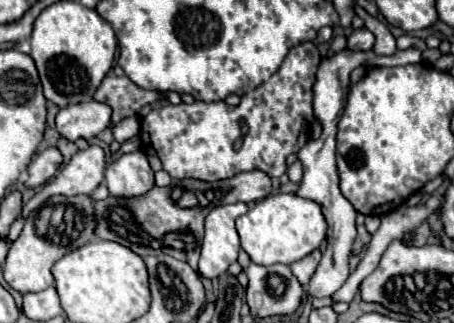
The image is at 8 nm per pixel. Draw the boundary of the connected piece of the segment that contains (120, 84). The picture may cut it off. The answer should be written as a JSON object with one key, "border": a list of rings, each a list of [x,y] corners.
{"border":[[[109,74],[99,90],[95,92],[95,100],[107,104],[113,114],[111,114],[111,126],[117,126],[121,120],[135,116],[143,106],[153,104],[157,100],[167,100],[167,96],[159,90],[145,90],[139,88],[135,82],[131,82],[127,76],[115,76]]]}

